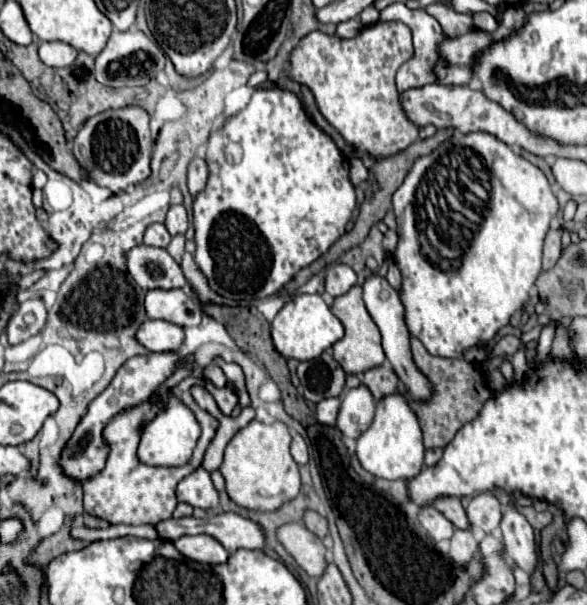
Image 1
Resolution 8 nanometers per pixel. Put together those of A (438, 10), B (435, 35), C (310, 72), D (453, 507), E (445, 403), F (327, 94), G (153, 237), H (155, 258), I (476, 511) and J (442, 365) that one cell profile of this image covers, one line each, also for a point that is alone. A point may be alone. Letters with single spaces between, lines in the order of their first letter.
A
B
C F
D
E J
G
H
I

